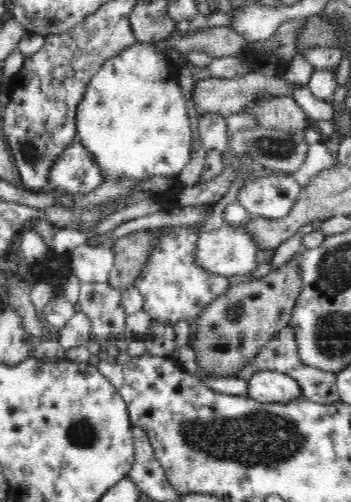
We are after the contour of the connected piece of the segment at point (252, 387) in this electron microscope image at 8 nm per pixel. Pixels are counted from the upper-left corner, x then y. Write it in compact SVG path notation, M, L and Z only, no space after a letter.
M275 370L255 372L247 381L247 394L257 402L287 402L301 400L304 396L302 387L294 378Z

